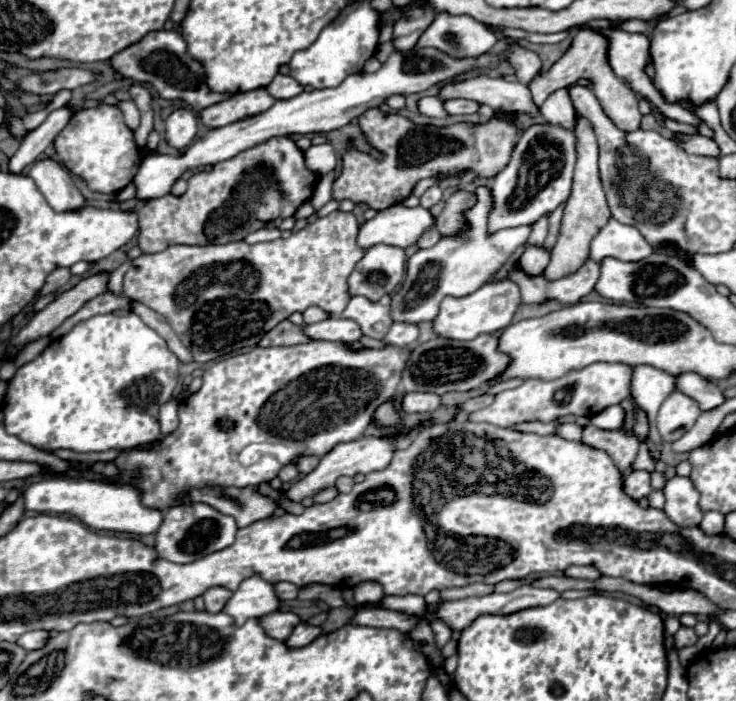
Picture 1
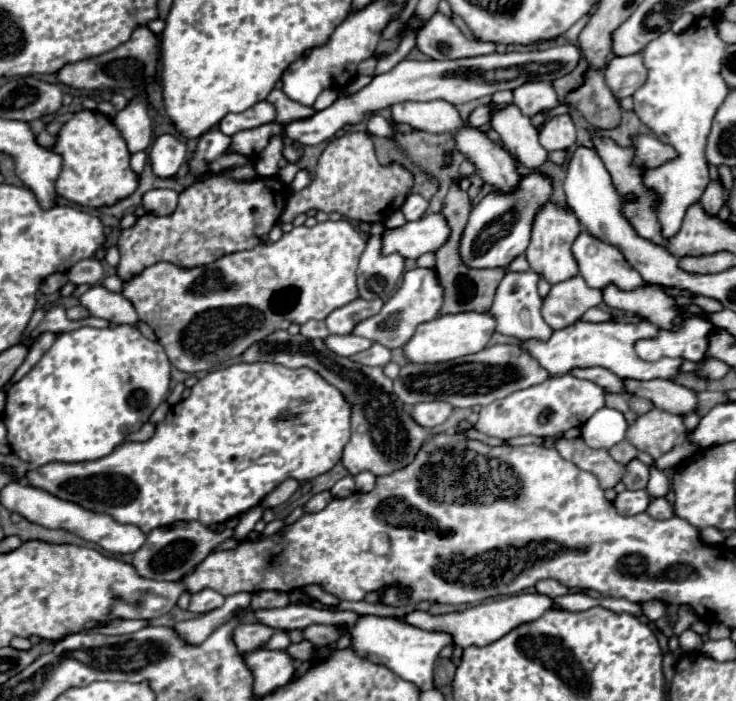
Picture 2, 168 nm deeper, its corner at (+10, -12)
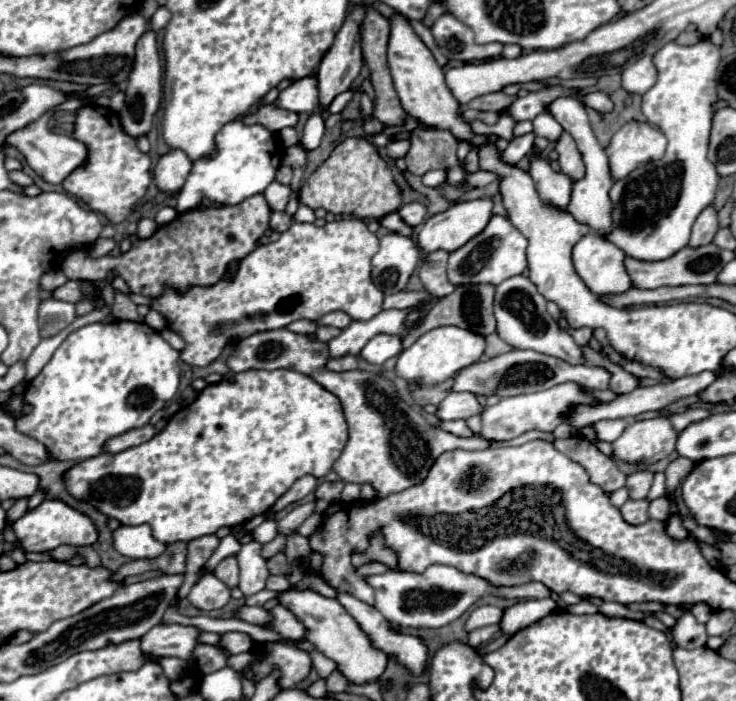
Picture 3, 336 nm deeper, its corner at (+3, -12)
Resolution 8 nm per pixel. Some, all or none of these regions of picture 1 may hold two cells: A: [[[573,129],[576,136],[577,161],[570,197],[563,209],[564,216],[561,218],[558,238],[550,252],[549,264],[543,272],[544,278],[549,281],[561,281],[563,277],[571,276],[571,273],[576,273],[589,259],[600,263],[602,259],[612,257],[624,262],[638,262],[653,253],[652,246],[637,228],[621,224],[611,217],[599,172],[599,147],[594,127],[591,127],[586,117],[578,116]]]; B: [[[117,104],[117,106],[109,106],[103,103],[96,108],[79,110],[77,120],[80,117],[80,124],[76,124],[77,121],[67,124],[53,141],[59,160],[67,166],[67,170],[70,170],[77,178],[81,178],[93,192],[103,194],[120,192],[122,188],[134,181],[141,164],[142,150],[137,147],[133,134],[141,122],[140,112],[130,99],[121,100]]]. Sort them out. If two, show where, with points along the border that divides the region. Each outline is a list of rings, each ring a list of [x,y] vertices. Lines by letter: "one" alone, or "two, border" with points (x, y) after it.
A: two, border (610, 216), (591, 240), (589, 246), (590, 258)
B: two, border (116, 106), (121, 111), (125, 123), (133, 130)

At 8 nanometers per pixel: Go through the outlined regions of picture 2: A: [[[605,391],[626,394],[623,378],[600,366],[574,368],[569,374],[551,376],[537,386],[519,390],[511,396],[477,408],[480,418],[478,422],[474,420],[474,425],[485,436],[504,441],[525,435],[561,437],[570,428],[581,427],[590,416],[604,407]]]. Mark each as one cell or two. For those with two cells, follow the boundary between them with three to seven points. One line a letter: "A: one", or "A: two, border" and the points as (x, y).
A: two, border (569, 373), (578, 378), (588, 379), (597, 383), (604, 391)

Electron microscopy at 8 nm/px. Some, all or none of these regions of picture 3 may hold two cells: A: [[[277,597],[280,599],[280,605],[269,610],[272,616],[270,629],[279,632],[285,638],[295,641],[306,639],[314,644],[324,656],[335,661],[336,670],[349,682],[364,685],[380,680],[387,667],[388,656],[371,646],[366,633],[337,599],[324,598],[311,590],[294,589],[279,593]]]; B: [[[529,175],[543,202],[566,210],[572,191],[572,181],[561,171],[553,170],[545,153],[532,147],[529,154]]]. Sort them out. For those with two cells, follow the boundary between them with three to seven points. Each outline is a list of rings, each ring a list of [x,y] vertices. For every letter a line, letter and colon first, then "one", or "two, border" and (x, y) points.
A: two, border (280, 605), (286, 607), (304, 626), (305, 638)
B: one

